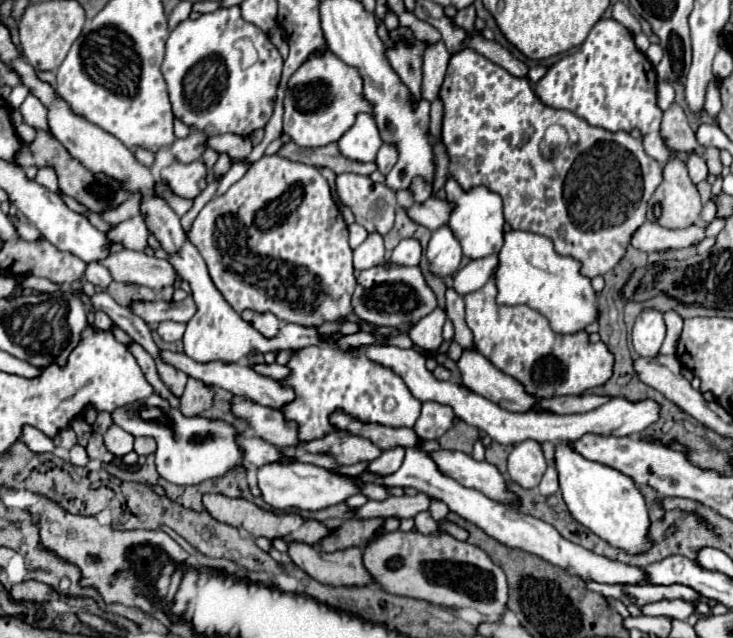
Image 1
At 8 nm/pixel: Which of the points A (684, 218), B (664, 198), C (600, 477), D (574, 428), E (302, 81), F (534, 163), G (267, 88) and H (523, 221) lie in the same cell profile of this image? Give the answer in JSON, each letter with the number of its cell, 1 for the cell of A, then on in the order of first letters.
{"A":1,"B":1,"C":2,"D":3,"E":4,"F":5,"G":6,"H":5}

